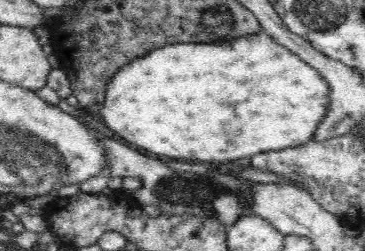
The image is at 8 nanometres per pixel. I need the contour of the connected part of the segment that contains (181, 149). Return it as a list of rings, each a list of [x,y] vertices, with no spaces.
[[[262,31],[256,35],[244,35],[234,41],[222,44],[216,43],[175,43],[166,44],[149,51],[148,55],[134,59],[114,72],[113,78],[106,84],[104,103],[99,111],[102,121],[124,139],[124,142],[138,145],[140,149],[146,149],[156,153],[160,157],[171,159],[198,159],[198,161],[236,161],[242,157],[250,157],[262,151],[270,149],[286,149],[286,147],[298,147],[314,137],[314,131],[322,117],[326,115],[326,107],[330,103],[330,88],[326,80],[310,64],[306,64],[298,55],[295,55],[282,44],[276,43],[272,37]]]

